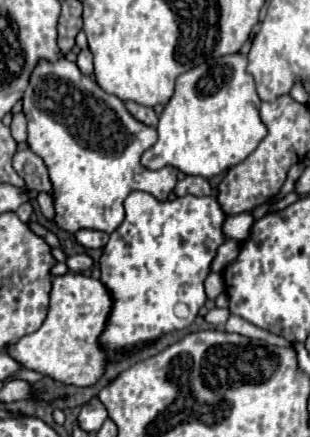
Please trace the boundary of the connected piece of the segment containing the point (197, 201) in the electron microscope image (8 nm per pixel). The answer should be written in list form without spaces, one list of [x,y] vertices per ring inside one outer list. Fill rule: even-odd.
[[[131,192],[125,200],[125,220],[115,230],[105,244],[103,256],[99,260],[101,282],[113,294],[113,310],[107,320],[107,328],[101,334],[101,344],[111,350],[129,348],[133,344],[155,340],[171,330],[181,330],[193,322],[199,308],[205,304],[205,288],[203,280],[209,274],[209,264],[215,256],[219,244],[225,242],[221,232],[223,210],[213,196],[183,196],[175,200],[167,200],[165,204],[155,200],[147,192]],[[177,306],[187,308],[187,316],[179,316]]]

